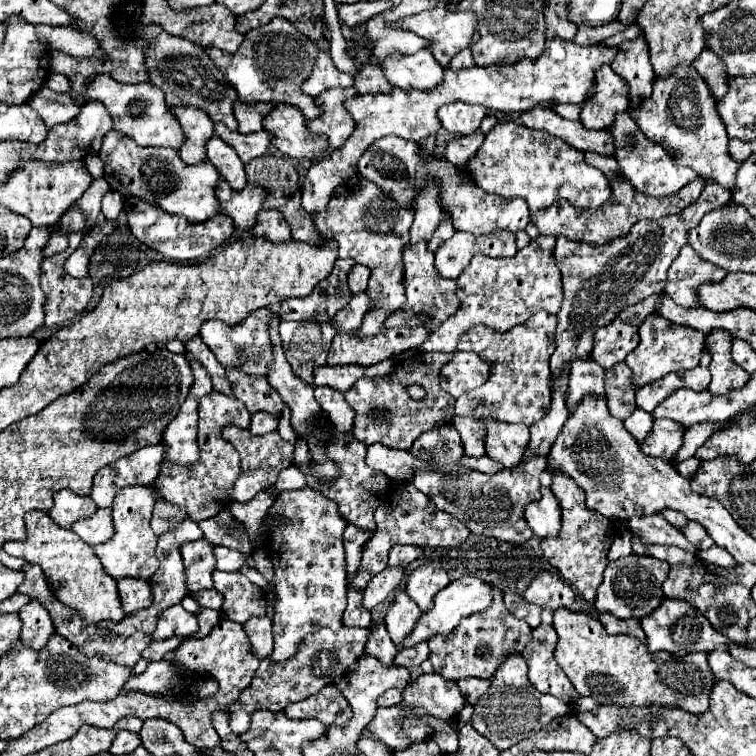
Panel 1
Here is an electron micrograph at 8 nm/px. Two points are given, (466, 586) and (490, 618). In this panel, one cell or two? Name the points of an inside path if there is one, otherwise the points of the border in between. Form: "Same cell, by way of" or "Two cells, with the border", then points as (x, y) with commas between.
Two cells, with the border (434, 634), (446, 635), (447, 633), (452, 633), (453, 629), (459, 626), (461, 619), (485, 611), (486, 608), (493, 604), (494, 592), (497, 589)

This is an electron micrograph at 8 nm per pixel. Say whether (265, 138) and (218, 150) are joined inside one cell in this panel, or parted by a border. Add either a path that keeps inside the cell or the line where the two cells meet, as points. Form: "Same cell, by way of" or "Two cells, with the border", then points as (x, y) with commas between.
Two cells, with the border (215, 136), (225, 141), (227, 145), (230, 145), (237, 152), (237, 155), (239, 155), (239, 159), (241, 159), (241, 161), (245, 164)

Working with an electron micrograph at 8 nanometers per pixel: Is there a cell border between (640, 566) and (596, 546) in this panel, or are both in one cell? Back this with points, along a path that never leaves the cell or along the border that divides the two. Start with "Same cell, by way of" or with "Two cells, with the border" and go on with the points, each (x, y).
Two cells, with the border (593, 603), (597, 589), (603, 582), (605, 567), (607, 567), (607, 563), (610, 560)

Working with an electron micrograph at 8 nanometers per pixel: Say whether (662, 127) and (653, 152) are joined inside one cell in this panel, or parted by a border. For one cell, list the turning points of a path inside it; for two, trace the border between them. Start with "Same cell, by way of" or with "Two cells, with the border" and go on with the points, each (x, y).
Two cells, with the border (629, 111), (631, 117), (637, 122), (639, 129), (641, 129), (642, 134), (645, 134), (645, 137), (650, 142), (660, 143), (678, 166), (690, 168)

